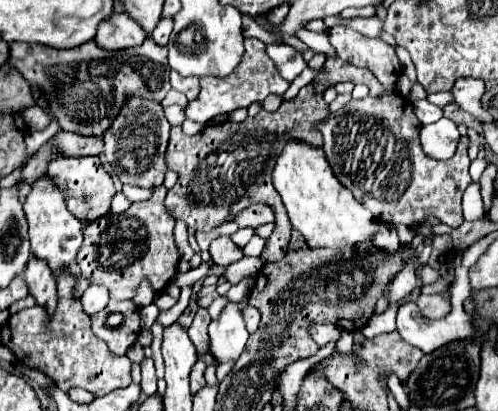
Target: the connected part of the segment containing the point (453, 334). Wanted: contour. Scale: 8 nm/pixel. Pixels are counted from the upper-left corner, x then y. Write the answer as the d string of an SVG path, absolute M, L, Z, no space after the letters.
M415 302L399 304L397 332L405 342L421 348L425 354L447 342L475 336L471 316L463 308L451 308L443 320L429 320L417 310Z

